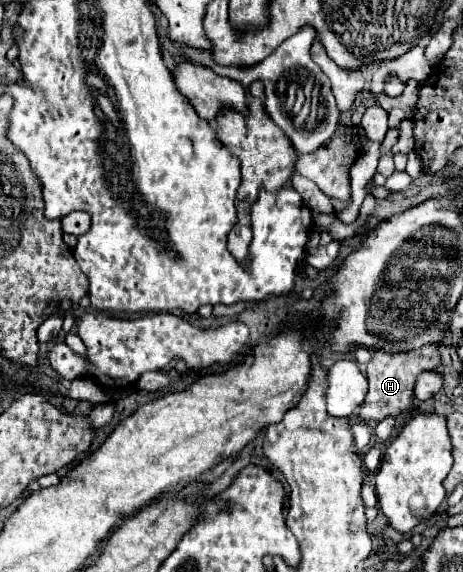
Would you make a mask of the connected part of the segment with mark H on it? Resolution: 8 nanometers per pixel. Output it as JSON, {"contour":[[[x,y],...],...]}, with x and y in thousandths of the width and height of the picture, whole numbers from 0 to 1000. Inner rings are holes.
{"contour":[[[911,605],[907,612],[890,615],[864,615],[864,619],[838,619],[838,615],[803,615],[803,629],[790,640],[795,650],[795,689],[786,706],[778,710],[778,731],[786,738],[808,734],[821,738],[834,727],[864,727],[886,713],[890,689],[894,689],[894,668],[898,657],[916,647],[933,647],[950,636],[946,605]]]}

